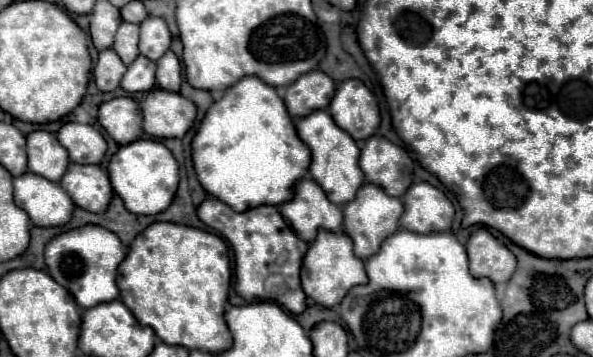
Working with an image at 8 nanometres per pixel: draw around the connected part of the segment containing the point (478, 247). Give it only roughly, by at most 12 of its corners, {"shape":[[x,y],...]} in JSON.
{"shape":[[489,230],[467,242],[469,270],[493,284],[515,272],[515,256]]}

